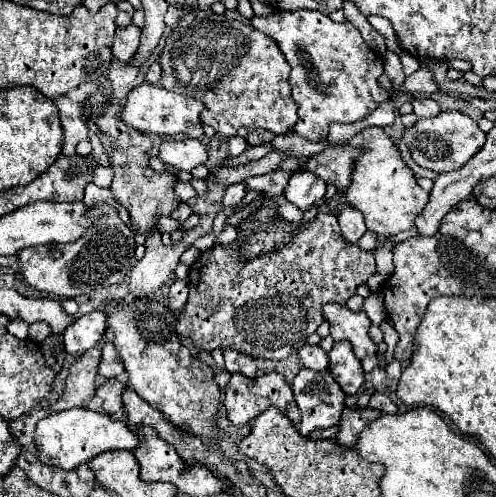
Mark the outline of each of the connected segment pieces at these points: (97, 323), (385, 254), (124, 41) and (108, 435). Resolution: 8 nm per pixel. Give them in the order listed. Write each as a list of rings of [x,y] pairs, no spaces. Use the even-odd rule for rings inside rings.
[[[91,311],[87,315],[81,315],[75,323],[71,323],[65,329],[63,347],[71,355],[81,355],[85,353],[85,349],[91,349],[93,345],[99,343],[105,329],[107,325],[103,311]]]
[[[375,249],[375,263],[377,263],[377,273],[381,273],[383,277],[389,277],[395,269],[393,253],[389,253],[387,249]]]
[[[129,25],[129,27],[123,27],[123,29],[117,29],[115,33],[115,39],[113,39],[113,55],[123,61],[123,63],[129,63],[131,57],[135,55],[137,47],[139,47],[139,37],[141,37],[141,29],[137,25]]]
[[[67,409],[61,413],[51,413],[49,417],[37,423],[33,441],[41,463],[53,465],[65,471],[71,471],[77,465],[91,461],[99,453],[137,447],[137,435],[131,433],[131,429],[123,421],[115,421],[105,413],[95,413],[89,409]]]

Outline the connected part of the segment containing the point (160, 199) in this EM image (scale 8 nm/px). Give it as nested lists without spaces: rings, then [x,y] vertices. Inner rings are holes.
[[[93,93],[83,101],[83,119],[89,125],[95,125],[103,139],[101,145],[105,149],[105,153],[111,159],[111,167],[113,167],[113,195],[115,199],[129,211],[131,221],[135,223],[135,227],[147,235],[147,231],[151,227],[155,227],[157,219],[161,215],[169,215],[173,209],[177,209],[177,205],[181,203],[173,191],[173,185],[177,183],[177,177],[173,173],[157,173],[149,167],[149,155],[147,151],[153,147],[153,141],[149,139],[149,135],[127,127],[117,113],[121,111],[121,101],[113,95],[113,93]]]

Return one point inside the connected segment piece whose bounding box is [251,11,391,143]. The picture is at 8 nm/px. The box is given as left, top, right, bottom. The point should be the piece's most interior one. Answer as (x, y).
(334, 74)

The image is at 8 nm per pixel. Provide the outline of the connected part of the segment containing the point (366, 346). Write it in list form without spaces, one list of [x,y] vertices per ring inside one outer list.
[[[327,303],[323,307],[323,317],[331,325],[331,337],[335,341],[347,339],[353,345],[357,359],[375,355],[377,345],[367,335],[371,321],[367,319],[365,311],[351,311],[345,305]]]

